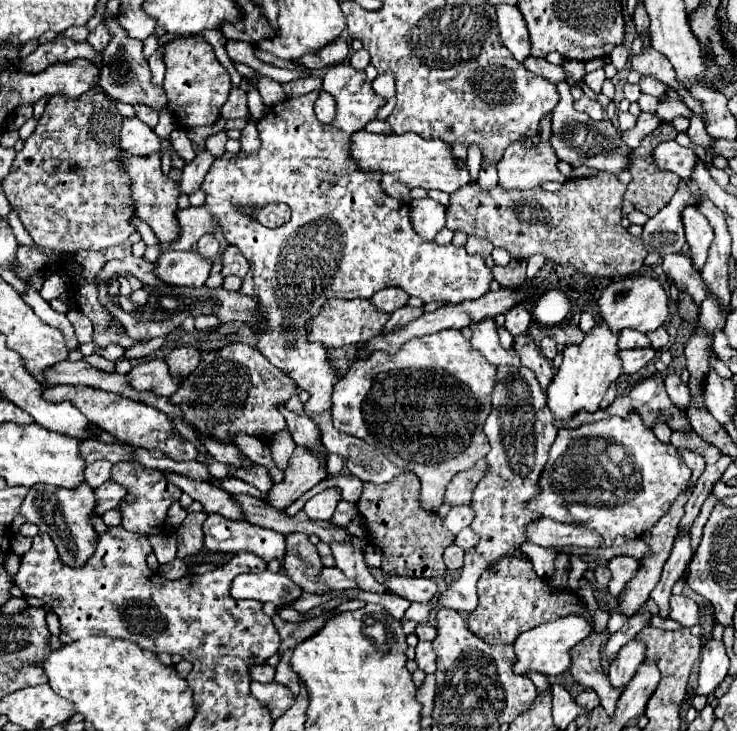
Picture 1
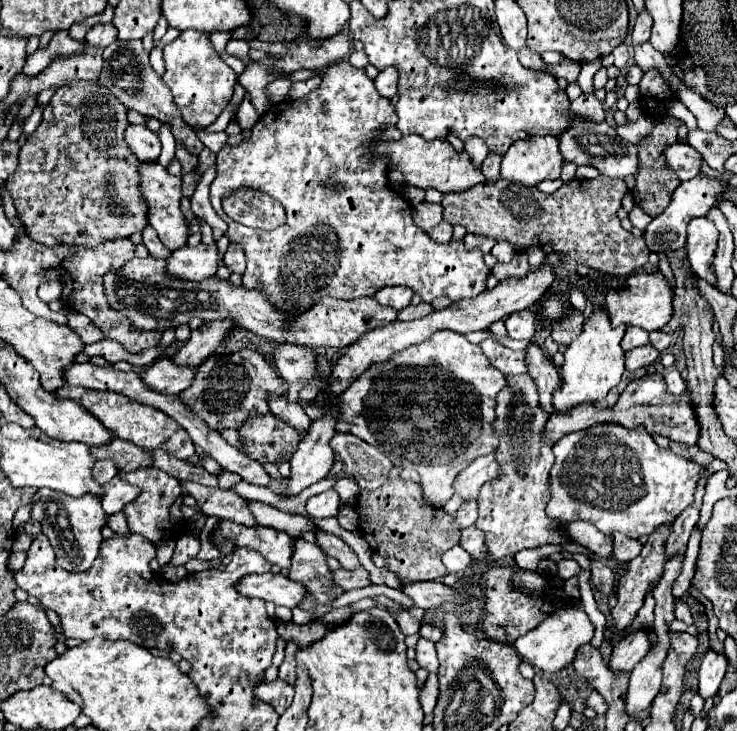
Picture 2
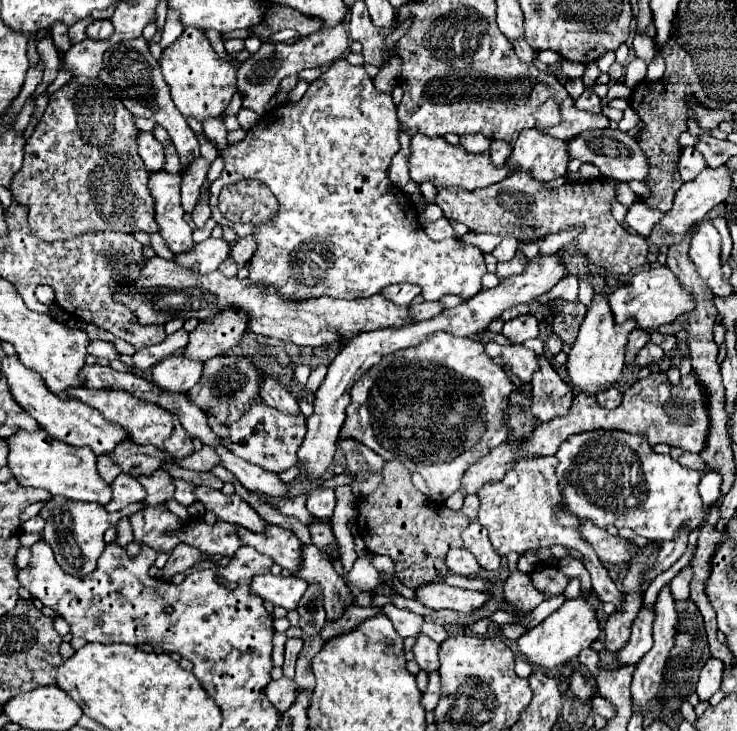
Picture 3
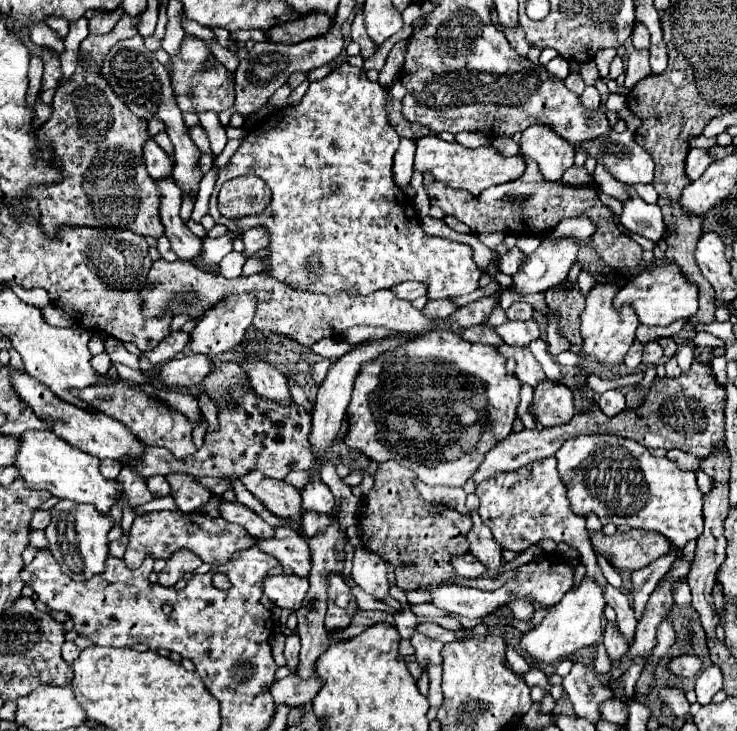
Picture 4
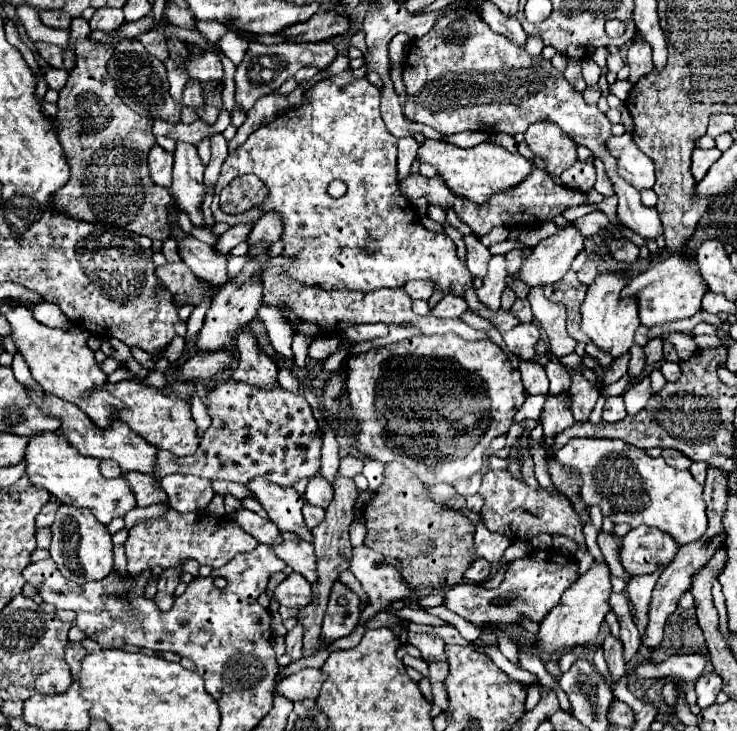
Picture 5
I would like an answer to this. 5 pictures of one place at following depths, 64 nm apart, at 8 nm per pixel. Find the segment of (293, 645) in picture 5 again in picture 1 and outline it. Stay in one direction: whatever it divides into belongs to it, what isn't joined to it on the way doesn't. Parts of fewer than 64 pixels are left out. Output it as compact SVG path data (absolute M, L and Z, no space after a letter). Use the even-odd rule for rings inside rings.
M286 650L276 666L276 676L274 680L282 686L286 686L294 696L300 692L300 680L296 676L296 672L290 668L290 658L292 658L292 650Z

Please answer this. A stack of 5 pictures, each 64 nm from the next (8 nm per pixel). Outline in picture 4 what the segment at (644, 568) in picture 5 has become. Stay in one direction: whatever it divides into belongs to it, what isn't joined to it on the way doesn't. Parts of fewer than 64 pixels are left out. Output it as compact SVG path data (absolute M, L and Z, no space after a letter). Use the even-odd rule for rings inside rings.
M602 530L590 532L596 552L612 562L618 570L638 570L670 550L670 542L656 532L628 530L626 534L606 536Z

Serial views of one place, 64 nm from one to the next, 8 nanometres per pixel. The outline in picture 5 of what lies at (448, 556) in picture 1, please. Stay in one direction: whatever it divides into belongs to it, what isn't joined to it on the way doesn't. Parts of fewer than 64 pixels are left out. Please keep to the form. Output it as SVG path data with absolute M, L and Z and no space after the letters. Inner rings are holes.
M478 558L464 570L464 578L472 580L472 582L482 582L482 580L486 580L490 576L490 570L492 570L490 564L486 560Z

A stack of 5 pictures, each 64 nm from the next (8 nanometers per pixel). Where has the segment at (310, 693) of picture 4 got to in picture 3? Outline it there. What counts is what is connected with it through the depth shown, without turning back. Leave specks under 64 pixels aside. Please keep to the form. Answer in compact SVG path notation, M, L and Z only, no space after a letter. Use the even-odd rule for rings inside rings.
M288 678L272 680L272 682L264 688L262 694L274 704L274 708L278 710L278 714L282 714L282 712L286 712L286 710L292 706L292 702L296 700L296 684L294 684L292 680L288 680Z

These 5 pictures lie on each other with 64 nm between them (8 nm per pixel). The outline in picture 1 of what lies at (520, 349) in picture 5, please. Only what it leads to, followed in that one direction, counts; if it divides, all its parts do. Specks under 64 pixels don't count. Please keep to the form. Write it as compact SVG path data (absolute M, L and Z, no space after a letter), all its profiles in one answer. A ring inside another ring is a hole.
M524 304L512 306L512 310L506 312L504 318L506 318L504 326L506 326L506 330L508 330L512 336L516 336L516 334L526 334L528 328L530 328L530 320L532 320L532 316L530 316L530 312L526 310Z

